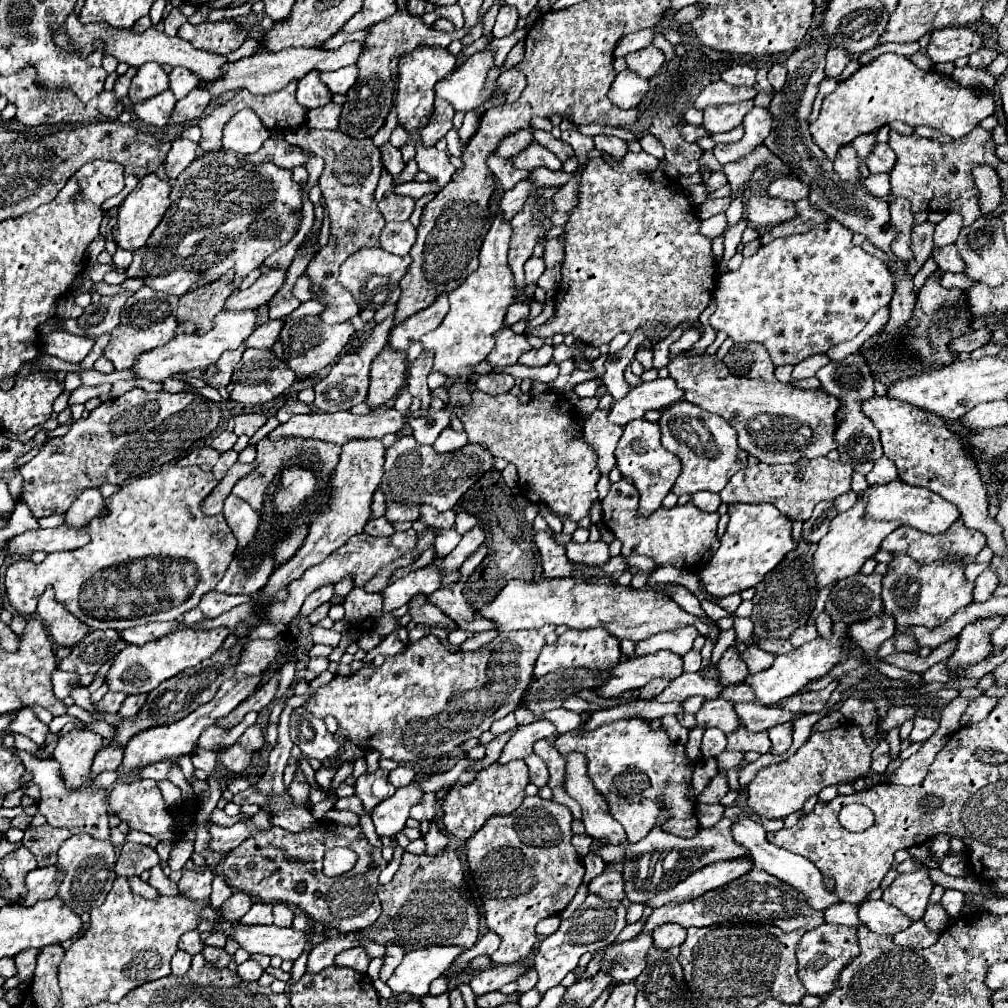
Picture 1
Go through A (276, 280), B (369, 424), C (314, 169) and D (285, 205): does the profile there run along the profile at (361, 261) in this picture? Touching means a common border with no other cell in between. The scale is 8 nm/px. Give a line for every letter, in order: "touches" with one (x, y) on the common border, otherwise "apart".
A: apart
B: apart
C: apart
D: apart

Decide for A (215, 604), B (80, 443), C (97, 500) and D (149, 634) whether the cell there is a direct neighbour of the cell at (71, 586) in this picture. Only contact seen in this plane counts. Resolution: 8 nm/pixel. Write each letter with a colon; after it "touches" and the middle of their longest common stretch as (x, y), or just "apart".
A: touches (205, 595)
B: touches (147, 474)
C: touches (100, 516)
D: touches (150, 621)

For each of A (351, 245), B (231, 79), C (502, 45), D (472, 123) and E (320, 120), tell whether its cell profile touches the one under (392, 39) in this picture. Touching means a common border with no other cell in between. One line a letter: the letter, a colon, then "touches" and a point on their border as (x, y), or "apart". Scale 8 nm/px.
A: touches (350, 136)
B: touches (359, 53)
C: apart
D: apart
E: touches (338, 116)

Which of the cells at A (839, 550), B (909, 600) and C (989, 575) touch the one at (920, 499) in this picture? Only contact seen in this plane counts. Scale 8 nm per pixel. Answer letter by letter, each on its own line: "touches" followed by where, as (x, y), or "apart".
A: touches (877, 519)
B: apart
C: apart

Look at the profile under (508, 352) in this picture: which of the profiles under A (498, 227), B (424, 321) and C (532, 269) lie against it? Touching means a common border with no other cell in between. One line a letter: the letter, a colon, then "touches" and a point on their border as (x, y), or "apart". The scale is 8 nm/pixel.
A: touches (494, 342)
B: apart
C: apart

